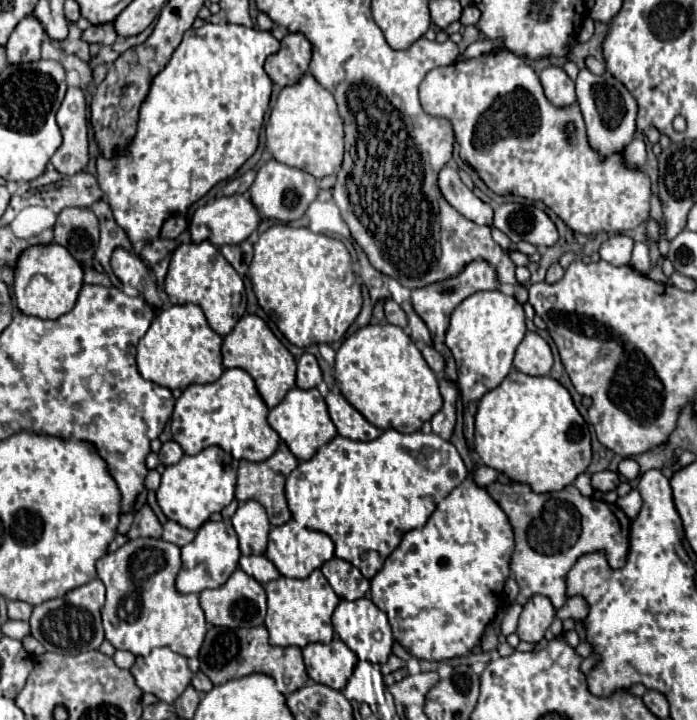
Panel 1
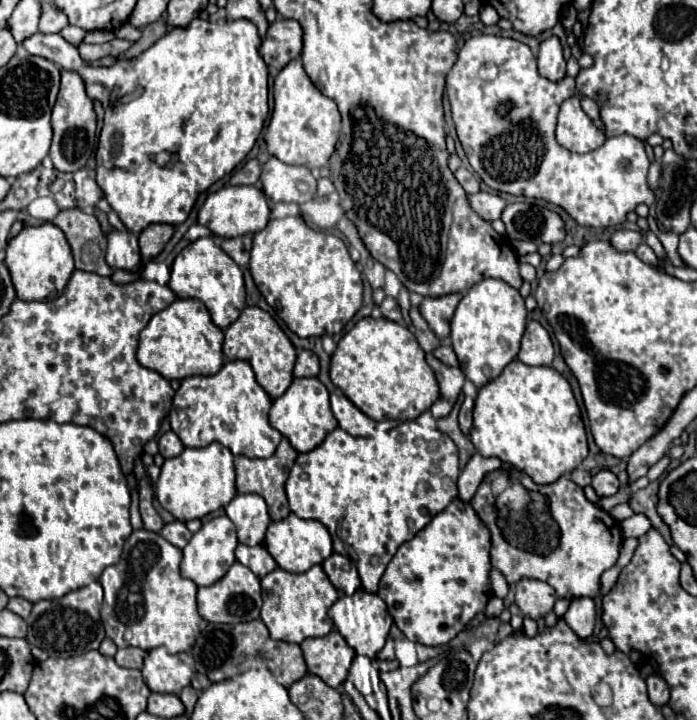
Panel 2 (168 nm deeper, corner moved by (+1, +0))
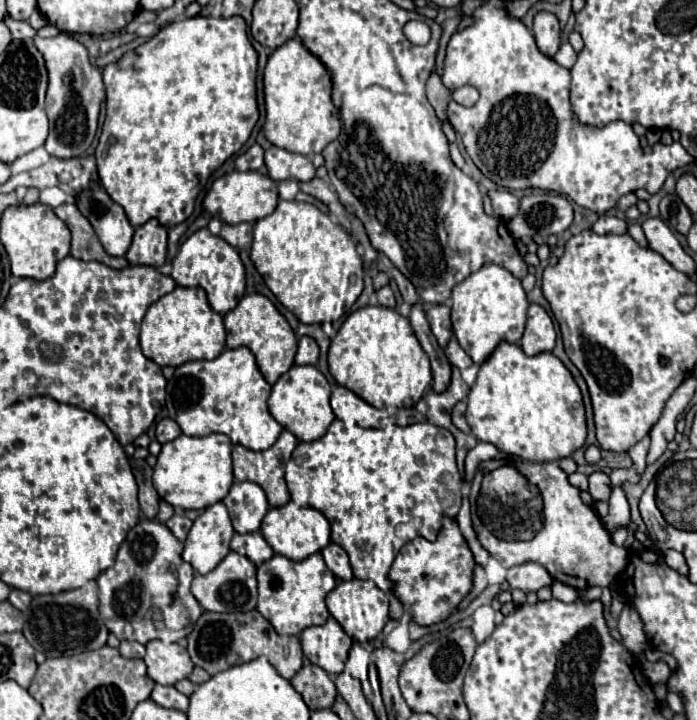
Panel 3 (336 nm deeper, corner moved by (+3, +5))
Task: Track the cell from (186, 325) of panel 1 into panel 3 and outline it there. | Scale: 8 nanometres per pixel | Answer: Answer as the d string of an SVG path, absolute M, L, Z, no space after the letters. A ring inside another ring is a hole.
M177 286L153 302L141 324L141 350L159 366L181 366L191 360L213 360L225 350L223 316L213 312L203 288Z

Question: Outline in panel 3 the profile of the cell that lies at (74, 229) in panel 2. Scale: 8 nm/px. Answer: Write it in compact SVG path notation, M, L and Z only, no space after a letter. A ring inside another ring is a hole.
M61 204L55 208L55 214L71 230L71 256L73 258L85 260L85 262L95 260L95 262L101 262L101 264L115 268L115 270L129 266L129 262L125 258L111 258L103 250L91 222L81 214L81 210L75 204Z

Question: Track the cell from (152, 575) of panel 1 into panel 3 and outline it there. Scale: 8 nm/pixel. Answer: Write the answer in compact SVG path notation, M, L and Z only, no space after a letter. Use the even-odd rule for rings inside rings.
M143 520L135 528L129 530L125 542L121 544L121 548L117 552L115 564L111 568L107 568L105 572L101 572L101 576L97 578L99 614L105 622L105 626L109 628L109 632L113 632L119 640L125 638L123 626L127 622L133 626L135 640L141 644L147 644L151 640L163 640L163 642L171 644L171 642L179 642L191 634L191 630L193 630L195 622L199 620L199 616L203 614L203 610L189 590L191 580L193 580L193 568L187 562L183 562L181 552L183 552L183 544L161 522Z

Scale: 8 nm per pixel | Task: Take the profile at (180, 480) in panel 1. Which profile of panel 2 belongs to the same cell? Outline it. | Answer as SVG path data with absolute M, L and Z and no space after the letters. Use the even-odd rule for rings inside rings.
M211 443L199 449L185 447L181 455L165 459L161 467L161 475L155 483L155 497L159 499L161 507L173 513L175 519L179 521L201 519L207 513L225 507L235 495L237 489L235 489L233 455L221 443Z

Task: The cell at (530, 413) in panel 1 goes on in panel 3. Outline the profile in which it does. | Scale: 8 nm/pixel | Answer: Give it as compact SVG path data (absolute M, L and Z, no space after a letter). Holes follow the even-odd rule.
M501 342L497 346L497 350L479 366L477 382L473 384L473 388L467 396L465 416L467 416L467 424L471 426L473 434L479 440L491 442L501 452L511 454L511 456L519 456L519 458L535 462L535 464L567 458L575 450L579 450L587 438L587 424L585 424L585 408L583 408L583 400L581 400L581 390L575 384L571 372L551 352L527 356L527 354L523 354L519 344Z

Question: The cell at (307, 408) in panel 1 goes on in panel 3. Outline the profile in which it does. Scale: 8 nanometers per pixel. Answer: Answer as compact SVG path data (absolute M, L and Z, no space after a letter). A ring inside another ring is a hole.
M291 366L291 370L285 372L273 386L273 392L269 396L269 412L299 442L313 442L319 440L335 420L329 406L329 394L329 382L315 366Z

